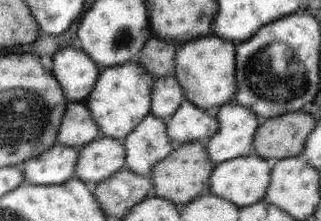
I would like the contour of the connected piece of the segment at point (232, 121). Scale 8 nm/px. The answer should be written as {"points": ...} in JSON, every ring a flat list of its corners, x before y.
{"points":[[234,101,212,111,218,129,204,142,208,159,215,165,252,152,251,141,259,120]]}

